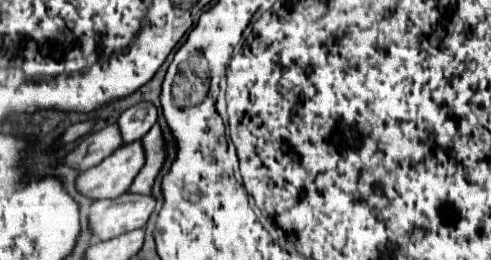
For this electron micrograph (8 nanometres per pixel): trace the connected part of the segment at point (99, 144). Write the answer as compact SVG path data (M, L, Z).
M117 122L107 124L105 128L85 136L83 142L67 156L67 164L79 166L81 170L93 168L119 146L121 146L121 132L117 132Z

